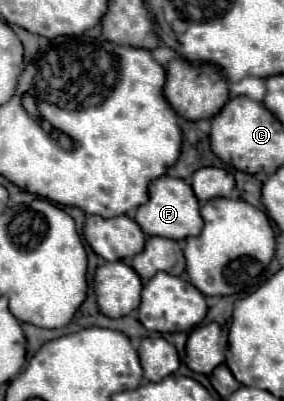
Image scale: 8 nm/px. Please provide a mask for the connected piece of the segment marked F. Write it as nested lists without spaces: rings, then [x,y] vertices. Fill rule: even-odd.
[[[160,177],[150,183],[150,201],[138,207],[136,223],[142,227],[146,235],[160,235],[166,239],[186,239],[190,235],[200,235],[202,219],[200,205],[196,195],[192,195],[192,187],[184,179],[176,177]]]

